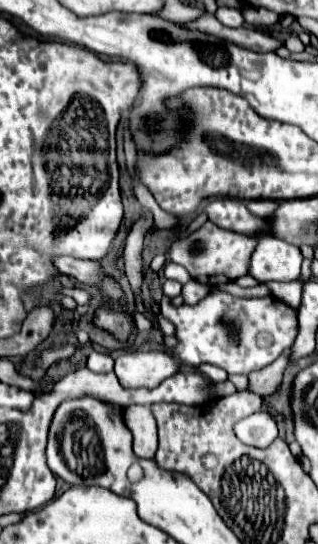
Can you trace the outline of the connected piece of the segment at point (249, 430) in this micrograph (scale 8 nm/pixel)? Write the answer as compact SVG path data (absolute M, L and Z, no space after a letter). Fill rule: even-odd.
M253 413L241 421L235 423L235 435L251 447L269 447L277 437L279 429L271 415L267 413Z

